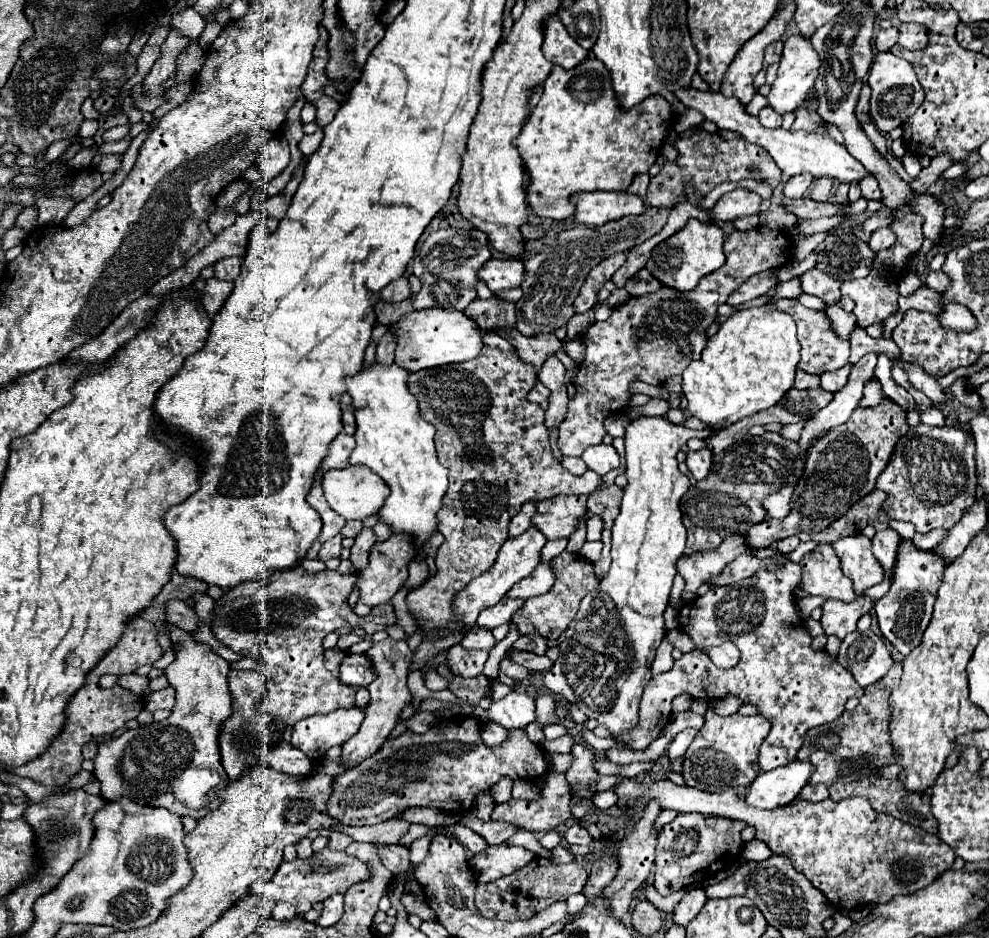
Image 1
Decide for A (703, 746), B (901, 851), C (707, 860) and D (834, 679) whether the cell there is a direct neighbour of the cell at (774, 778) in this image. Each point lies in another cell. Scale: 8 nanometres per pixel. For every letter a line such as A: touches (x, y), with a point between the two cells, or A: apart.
A: touches (754, 778)
B: touches (764, 809)
C: apart
D: touches (778, 767)

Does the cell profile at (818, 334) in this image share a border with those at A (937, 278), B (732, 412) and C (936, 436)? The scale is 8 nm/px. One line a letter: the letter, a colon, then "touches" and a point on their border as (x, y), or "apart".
A: apart
B: touches (795, 330)
C: apart

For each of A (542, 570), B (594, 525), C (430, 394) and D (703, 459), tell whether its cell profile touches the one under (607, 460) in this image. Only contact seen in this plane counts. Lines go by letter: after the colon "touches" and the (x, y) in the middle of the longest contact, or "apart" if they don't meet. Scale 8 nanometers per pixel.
A: apart
B: apart
C: touches (595, 472)
D: apart

